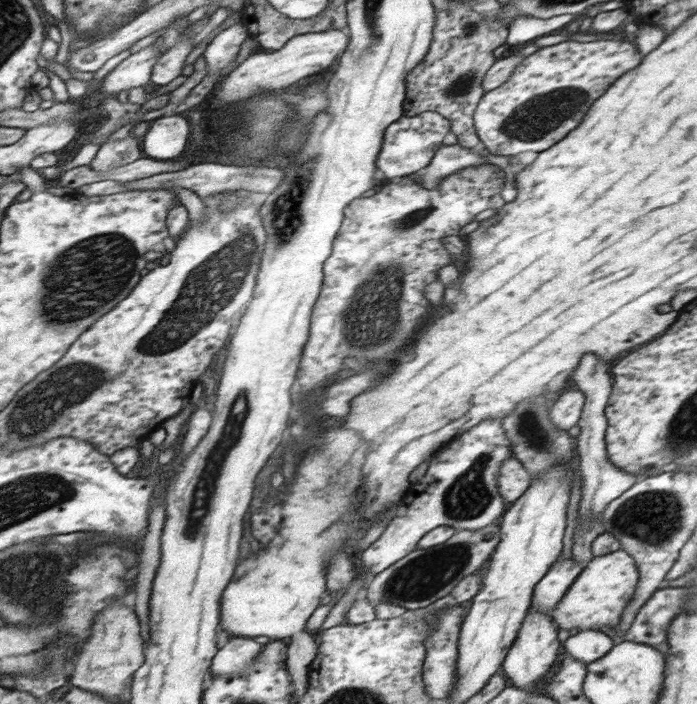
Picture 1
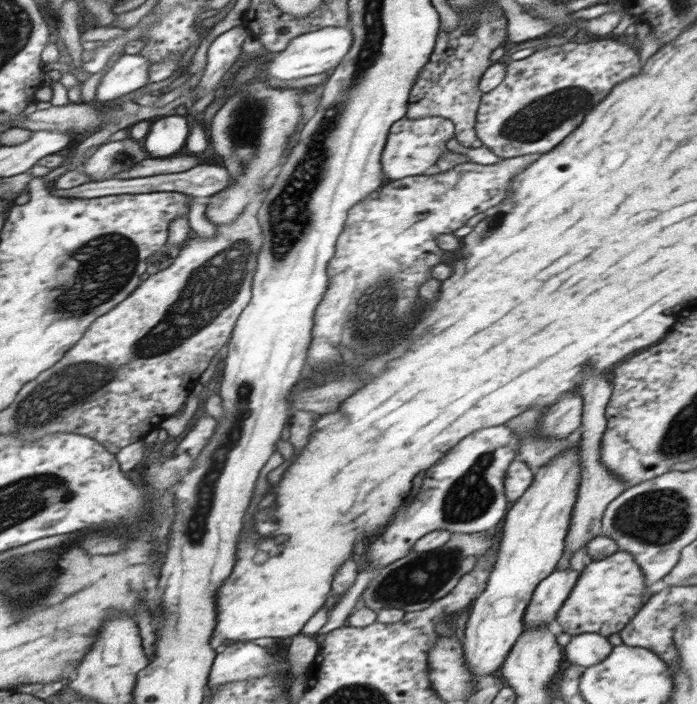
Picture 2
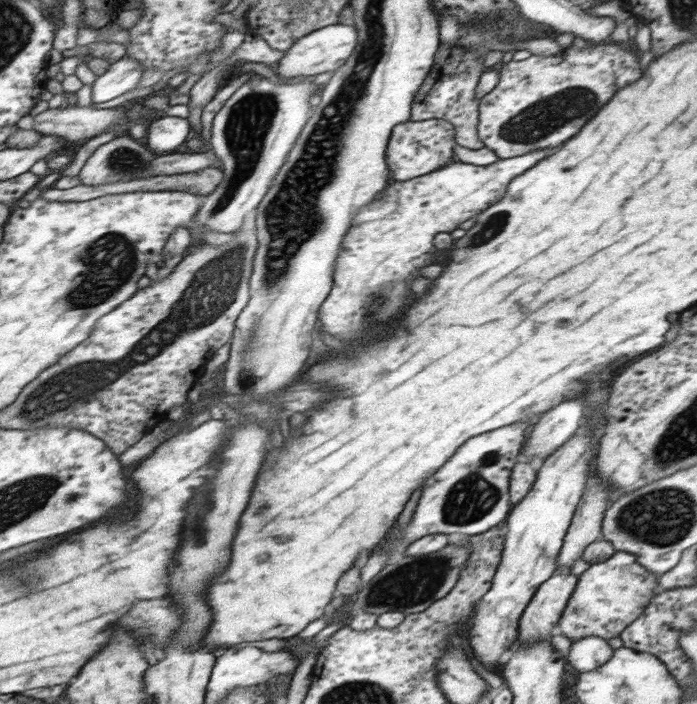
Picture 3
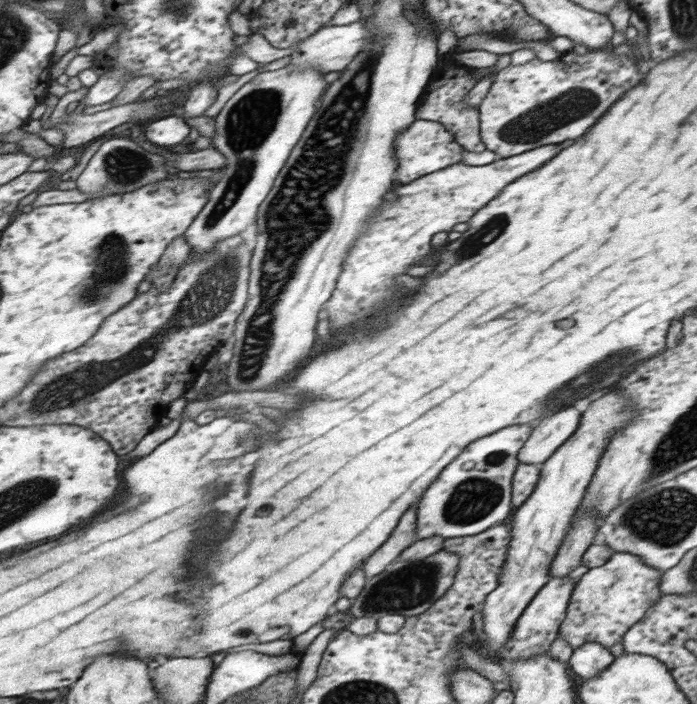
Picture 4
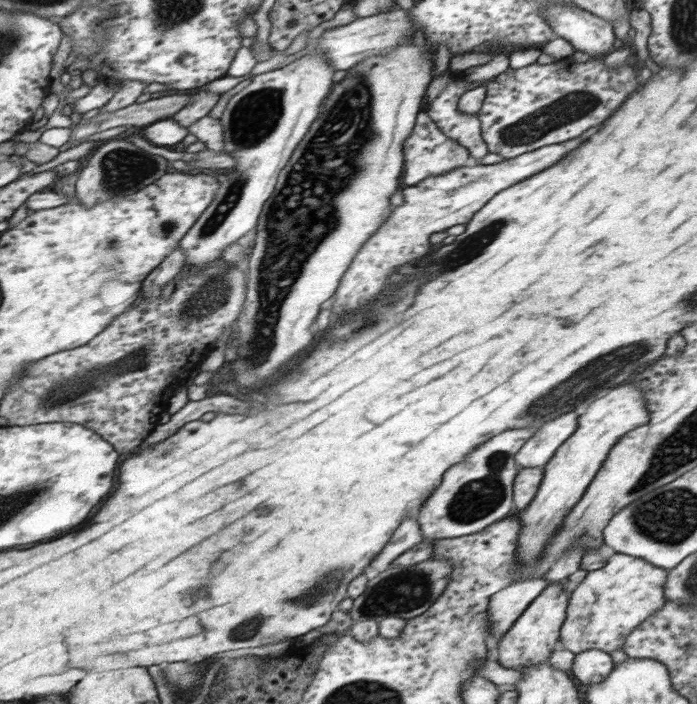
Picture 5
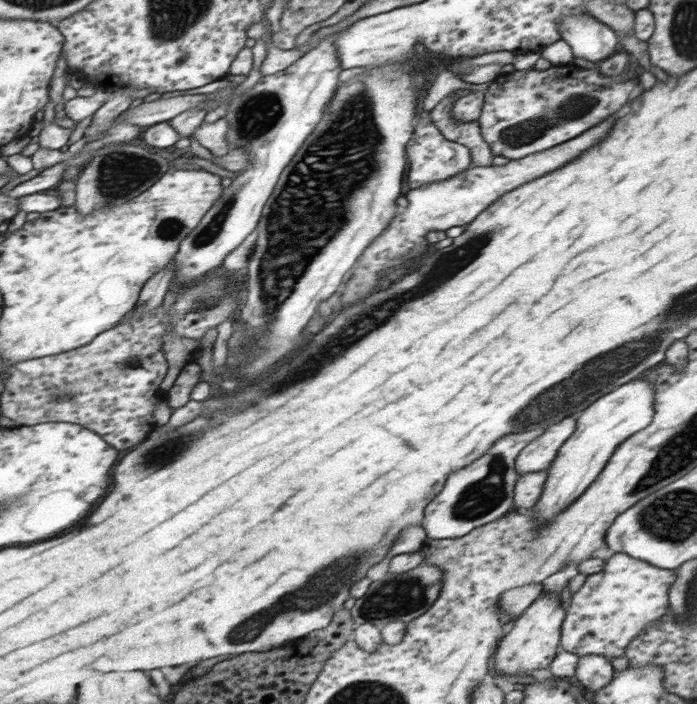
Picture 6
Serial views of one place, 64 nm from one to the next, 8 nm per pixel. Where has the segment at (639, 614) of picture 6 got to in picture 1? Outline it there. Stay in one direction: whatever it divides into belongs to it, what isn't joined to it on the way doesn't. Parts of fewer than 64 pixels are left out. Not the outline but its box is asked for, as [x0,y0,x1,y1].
[550,550,640,631]

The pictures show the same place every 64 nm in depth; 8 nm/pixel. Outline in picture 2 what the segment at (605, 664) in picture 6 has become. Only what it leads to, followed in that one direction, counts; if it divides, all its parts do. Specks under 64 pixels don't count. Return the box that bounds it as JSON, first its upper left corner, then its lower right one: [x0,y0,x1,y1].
[564,632,613,669]

